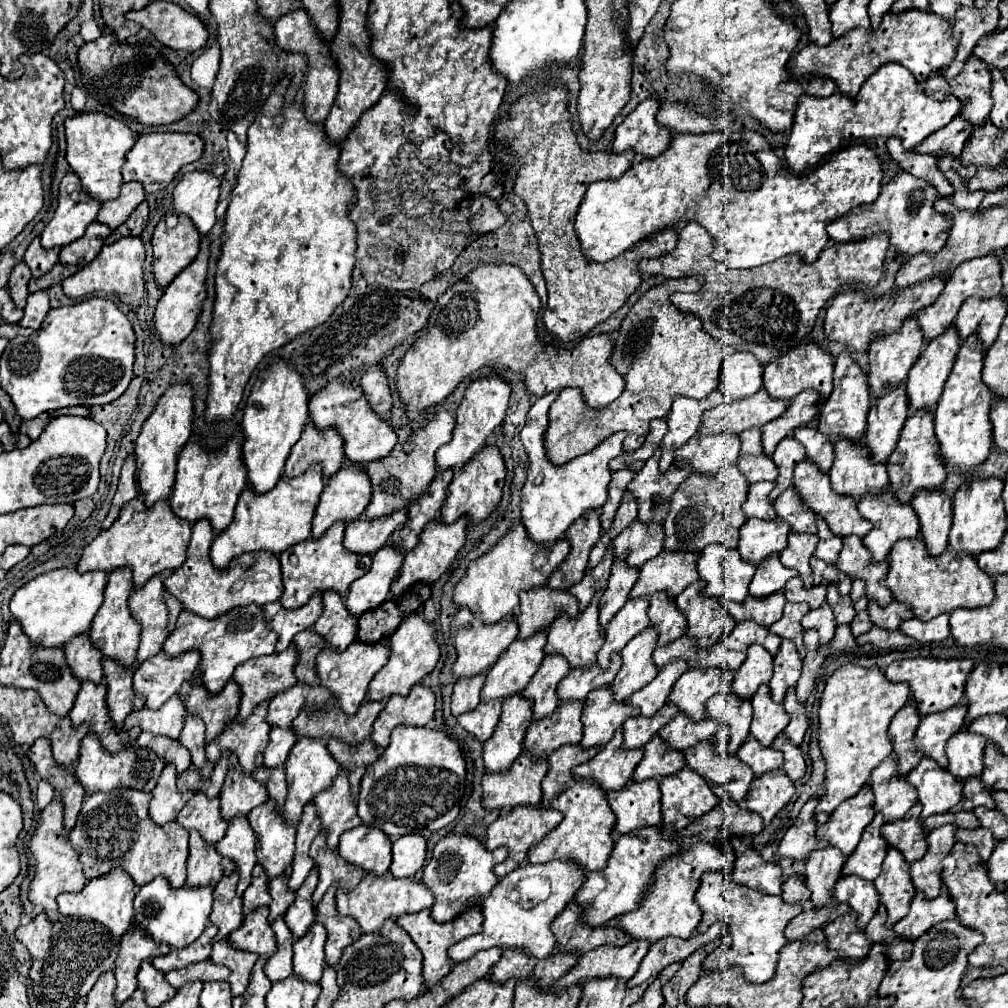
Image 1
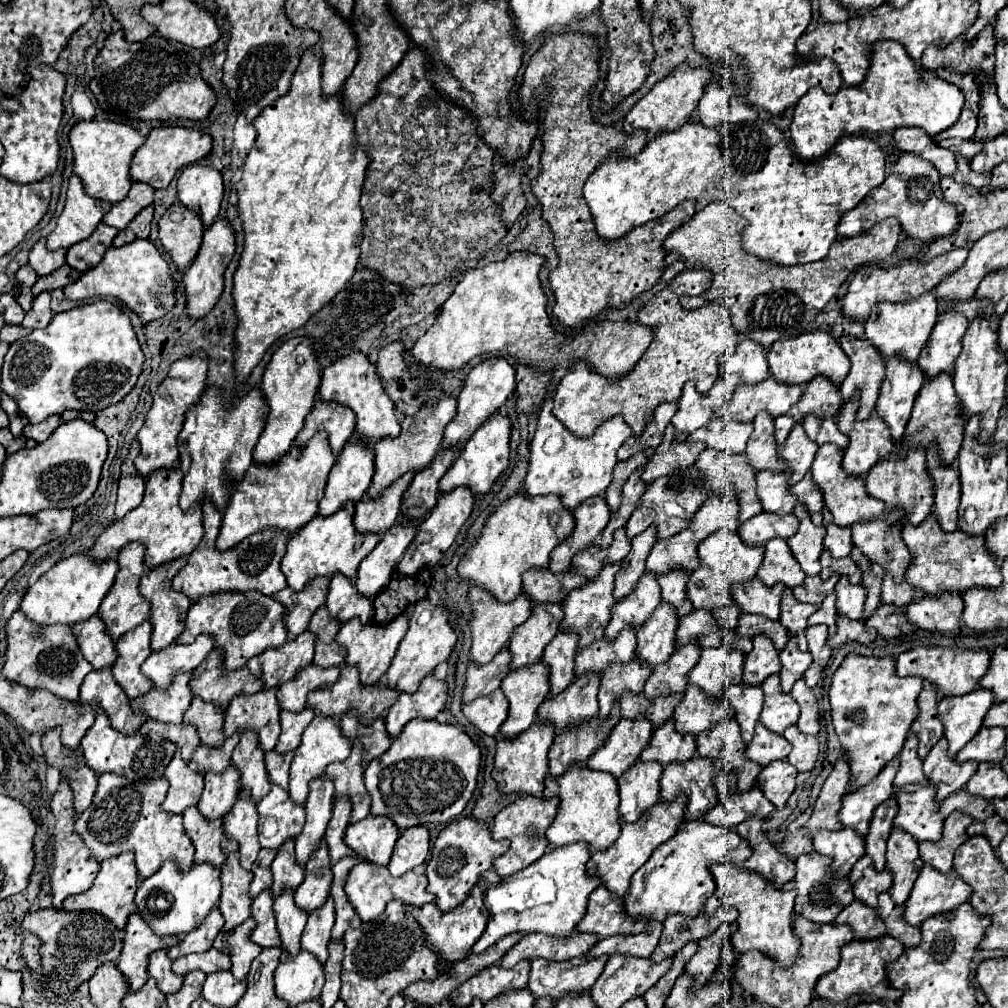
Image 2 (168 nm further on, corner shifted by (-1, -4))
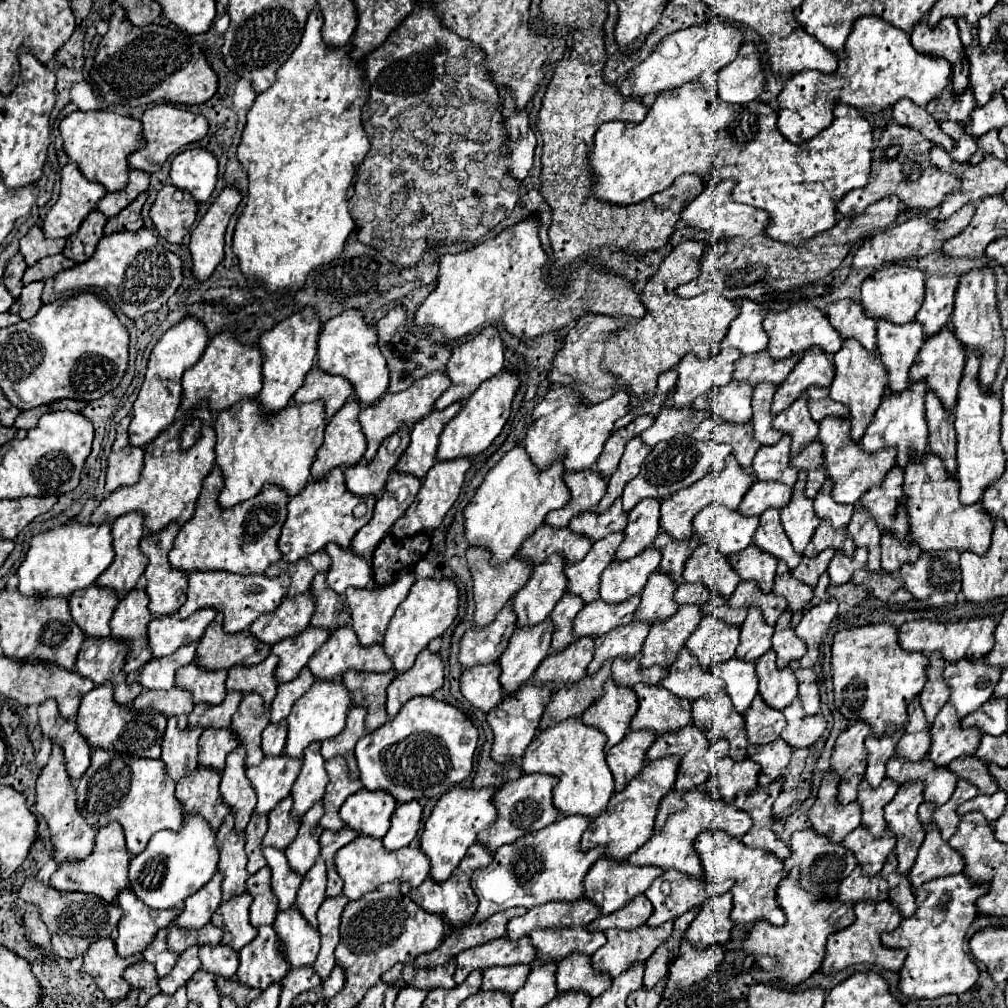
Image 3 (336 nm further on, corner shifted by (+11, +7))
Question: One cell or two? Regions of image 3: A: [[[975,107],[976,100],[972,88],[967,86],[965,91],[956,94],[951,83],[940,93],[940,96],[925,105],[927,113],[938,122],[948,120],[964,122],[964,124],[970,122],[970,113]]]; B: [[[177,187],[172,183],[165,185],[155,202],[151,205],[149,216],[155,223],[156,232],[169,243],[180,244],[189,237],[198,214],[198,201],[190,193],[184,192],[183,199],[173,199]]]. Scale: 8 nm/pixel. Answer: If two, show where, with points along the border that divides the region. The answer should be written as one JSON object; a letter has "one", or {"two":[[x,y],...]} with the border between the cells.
{"A":"one","B":"one"}

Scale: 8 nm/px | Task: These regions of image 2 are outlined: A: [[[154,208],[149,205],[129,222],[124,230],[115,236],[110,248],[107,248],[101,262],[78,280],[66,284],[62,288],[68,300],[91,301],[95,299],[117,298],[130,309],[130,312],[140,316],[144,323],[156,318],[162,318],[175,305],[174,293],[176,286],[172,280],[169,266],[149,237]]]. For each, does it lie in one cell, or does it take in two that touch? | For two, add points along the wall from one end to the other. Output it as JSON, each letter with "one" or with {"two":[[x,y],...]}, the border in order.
{"A":{"two":[[147,239],[135,239],[119,246],[111,245]]}}

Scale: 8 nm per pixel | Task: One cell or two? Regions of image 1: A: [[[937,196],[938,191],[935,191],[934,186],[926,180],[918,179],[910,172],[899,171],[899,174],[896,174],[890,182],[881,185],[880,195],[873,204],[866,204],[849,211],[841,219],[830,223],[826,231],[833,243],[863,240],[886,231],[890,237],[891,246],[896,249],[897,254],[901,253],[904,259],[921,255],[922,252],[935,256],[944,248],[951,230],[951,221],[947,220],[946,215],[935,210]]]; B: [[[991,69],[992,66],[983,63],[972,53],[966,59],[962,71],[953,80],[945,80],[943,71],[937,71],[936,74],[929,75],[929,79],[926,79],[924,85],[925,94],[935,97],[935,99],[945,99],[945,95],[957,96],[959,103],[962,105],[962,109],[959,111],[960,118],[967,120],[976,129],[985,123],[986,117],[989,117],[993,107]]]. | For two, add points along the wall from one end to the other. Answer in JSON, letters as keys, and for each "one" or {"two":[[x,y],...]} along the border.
{"A":"one","B":"one"}

